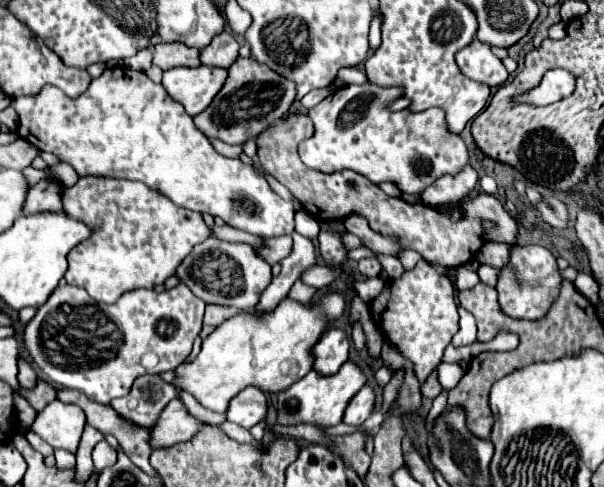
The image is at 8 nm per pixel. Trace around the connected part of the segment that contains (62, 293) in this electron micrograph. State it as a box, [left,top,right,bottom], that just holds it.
[23,283,205,403]

